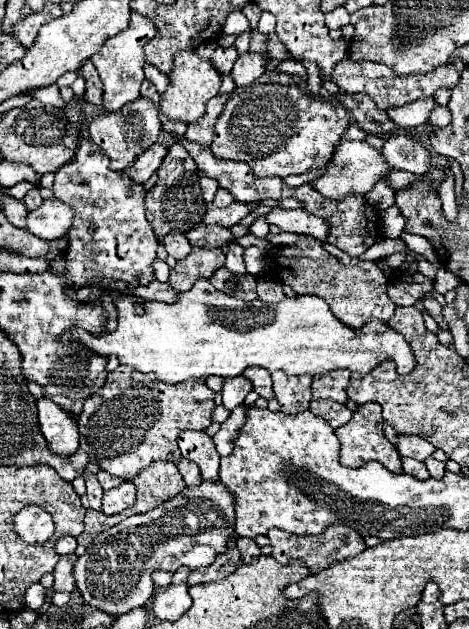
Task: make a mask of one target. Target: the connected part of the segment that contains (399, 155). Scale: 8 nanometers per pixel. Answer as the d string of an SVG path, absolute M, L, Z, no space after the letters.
M389 136L381 148L383 160L393 164L393 170L411 170L415 174L423 174L429 168L429 152L409 136Z

